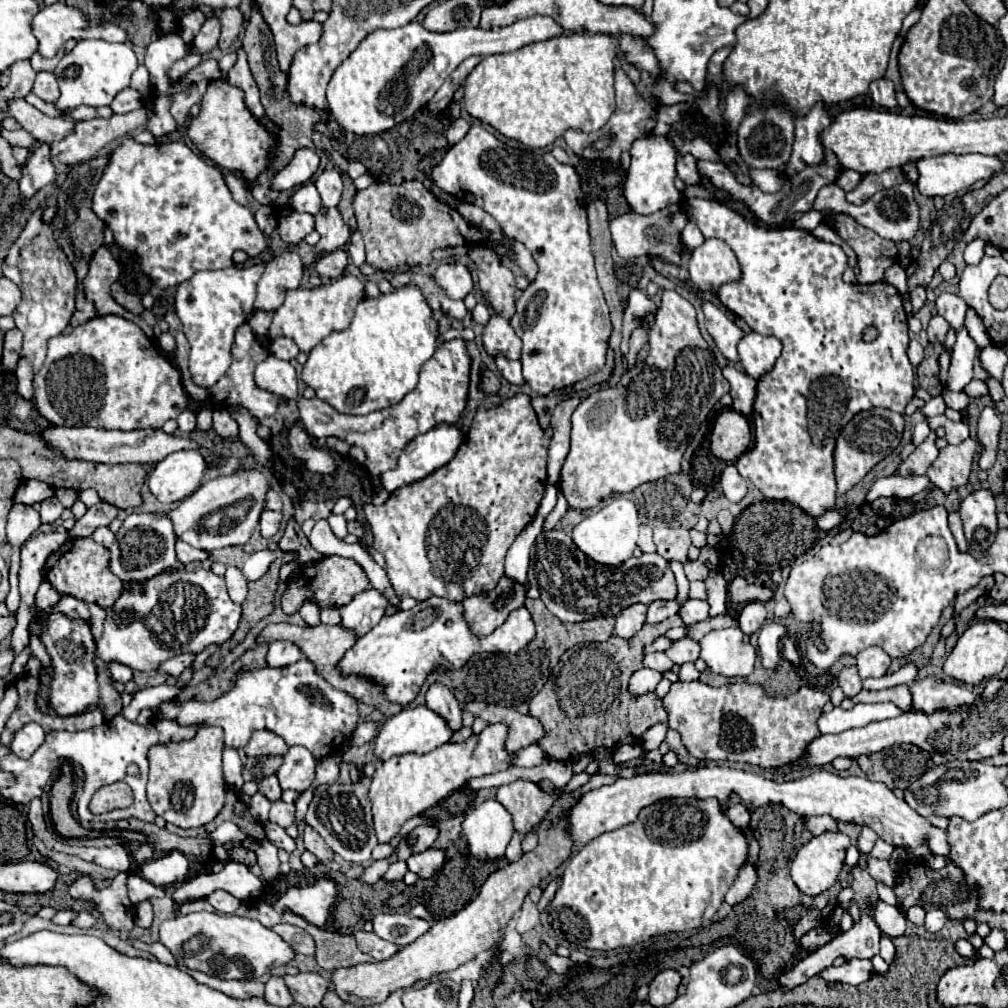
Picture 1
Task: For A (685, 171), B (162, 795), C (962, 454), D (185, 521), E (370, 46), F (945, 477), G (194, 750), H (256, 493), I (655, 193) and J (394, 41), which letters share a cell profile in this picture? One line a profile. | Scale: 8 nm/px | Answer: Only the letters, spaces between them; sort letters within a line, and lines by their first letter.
A
B G
C F
D H
E J
I

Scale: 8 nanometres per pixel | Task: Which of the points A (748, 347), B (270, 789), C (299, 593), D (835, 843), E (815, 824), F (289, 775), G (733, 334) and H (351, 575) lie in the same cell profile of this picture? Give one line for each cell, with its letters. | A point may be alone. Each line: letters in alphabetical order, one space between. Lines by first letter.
A
B
C H
D
E
F
G

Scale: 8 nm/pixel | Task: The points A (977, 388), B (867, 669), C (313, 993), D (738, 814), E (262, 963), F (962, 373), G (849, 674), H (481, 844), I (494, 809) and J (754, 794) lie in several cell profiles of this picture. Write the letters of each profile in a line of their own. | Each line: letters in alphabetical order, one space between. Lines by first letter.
A
B
C
D
E
F
G
H I
J

